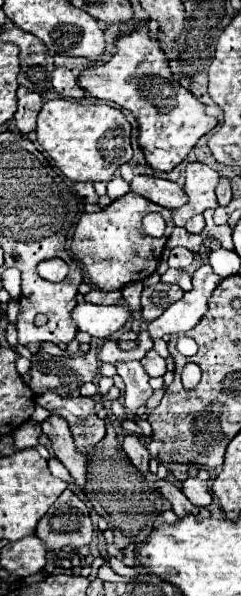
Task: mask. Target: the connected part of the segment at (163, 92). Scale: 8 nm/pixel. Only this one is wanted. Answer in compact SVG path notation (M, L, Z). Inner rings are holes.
M139 24L129 36L117 40L117 54L107 64L91 66L81 72L79 86L89 96L111 100L119 108L129 110L139 122L139 144L145 160L153 170L171 172L181 164L199 138L217 126L217 118L205 114L205 106L179 82L171 78L171 70L159 42L149 38L147 24Z

